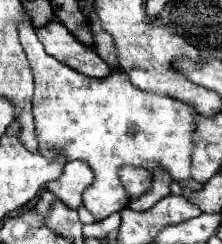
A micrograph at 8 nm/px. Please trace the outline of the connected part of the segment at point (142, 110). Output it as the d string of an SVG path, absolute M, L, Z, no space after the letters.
M98 21L92 23L92 31L96 39L96 53L112 67L112 75L106 79L80 75L50 57L40 45L34 27L26 23L20 25L20 43L28 53L36 83L34 119L40 153L52 159L54 151L62 149L68 161L80 159L92 167L96 179L84 193L84 207L96 219L104 219L126 207L126 192L118 177L120 167L142 167L150 173L164 169L177 182L191 178L198 113L182 101L134 87L120 73L112 37L100 29Z

